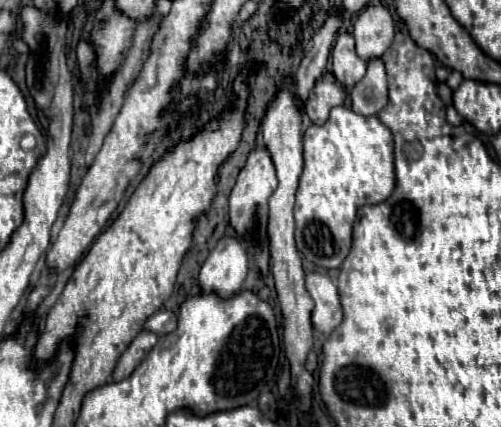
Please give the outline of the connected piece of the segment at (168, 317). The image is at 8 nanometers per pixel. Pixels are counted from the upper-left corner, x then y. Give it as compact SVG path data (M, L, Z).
M158 310L154 316L150 316L150 318L146 320L144 328L146 328L148 332L154 332L156 336L170 334L170 332L174 332L174 328L176 328L176 316L174 316L174 312Z

